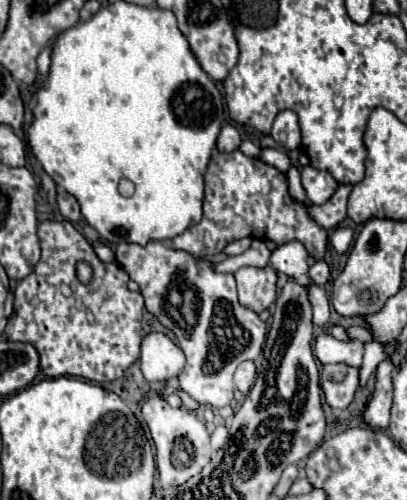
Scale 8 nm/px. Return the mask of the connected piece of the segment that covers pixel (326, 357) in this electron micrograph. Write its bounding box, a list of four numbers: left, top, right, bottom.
[315,327,371,365]

